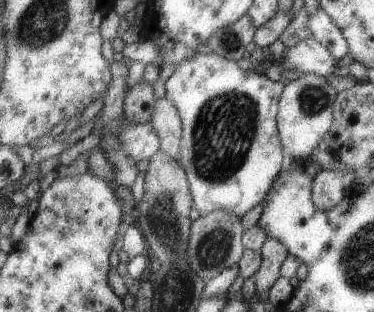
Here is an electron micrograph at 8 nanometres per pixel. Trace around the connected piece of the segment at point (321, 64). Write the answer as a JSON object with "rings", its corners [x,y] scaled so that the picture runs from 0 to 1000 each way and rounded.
{"rings":[[[842,122],[818,125],[789,151],[762,157],[749,192],[749,224],[794,224],[877,250],[904,221],[906,192],[877,151]]]}

